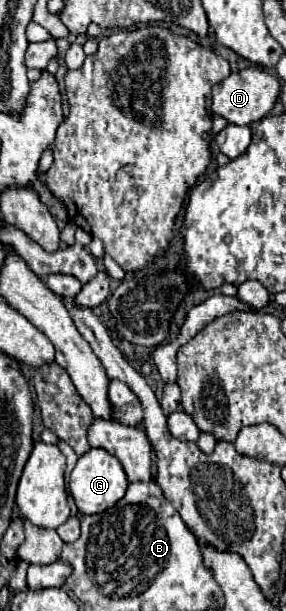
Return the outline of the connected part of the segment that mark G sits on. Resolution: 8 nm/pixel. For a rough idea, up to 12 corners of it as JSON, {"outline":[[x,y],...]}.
{"outline":[[82,455],[70,493],[82,515],[110,509],[128,479],[114,455]]}

